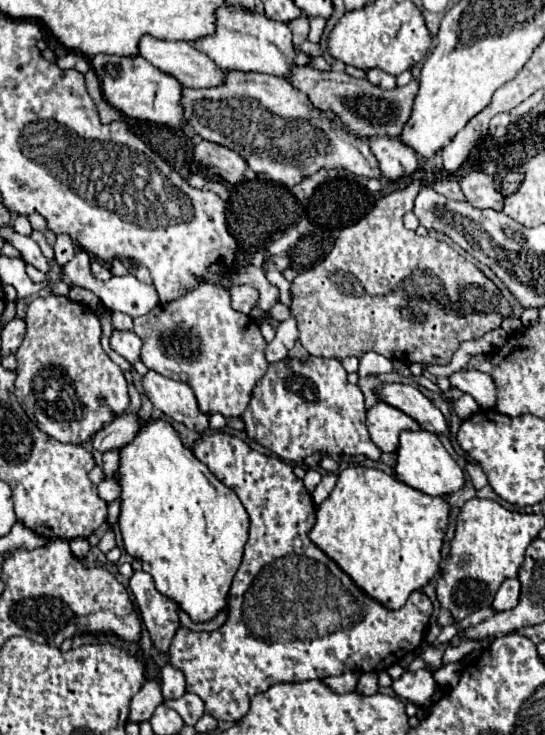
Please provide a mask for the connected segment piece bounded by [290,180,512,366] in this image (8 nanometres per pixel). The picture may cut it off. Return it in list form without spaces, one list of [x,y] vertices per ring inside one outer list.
[[[414,180],[410,186],[406,186],[404,190],[396,190],[384,198],[378,200],[378,204],[356,224],[352,226],[346,226],[344,230],[340,230],[338,238],[336,238],[336,244],[332,248],[332,252],[316,266],[312,266],[310,270],[306,272],[300,272],[294,276],[294,280],[290,282],[290,294],[292,294],[292,302],[290,302],[290,312],[294,314],[296,322],[298,322],[298,332],[300,332],[300,342],[302,346],[308,350],[308,354],[312,356],[324,356],[324,358],[350,358],[350,356],[362,356],[366,352],[378,352],[390,360],[398,360],[398,362],[426,362],[426,364],[450,364],[452,360],[452,354],[458,350],[458,344],[464,342],[464,340],[474,340],[474,338],[480,338],[484,336],[486,332],[494,330],[494,328],[500,328],[502,320],[506,316],[512,314],[512,308],[508,304],[508,300],[502,296],[502,292],[498,290],[498,286],[486,278],[478,268],[476,264],[472,264],[470,260],[466,260],[464,256],[460,256],[450,244],[446,244],[444,240],[436,240],[434,236],[418,236],[414,230],[408,230],[404,228],[404,222],[402,222],[402,216],[412,210],[412,204],[414,204],[414,198],[420,190],[420,182]]]

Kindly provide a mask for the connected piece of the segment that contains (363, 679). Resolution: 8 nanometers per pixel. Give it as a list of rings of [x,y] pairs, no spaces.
[[[368,672],[368,674],[360,674],[358,678],[358,686],[356,686],[356,692],[360,694],[376,694],[378,692],[378,674],[376,672]]]

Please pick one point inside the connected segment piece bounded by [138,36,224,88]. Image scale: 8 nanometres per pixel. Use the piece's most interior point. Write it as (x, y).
(179, 59)

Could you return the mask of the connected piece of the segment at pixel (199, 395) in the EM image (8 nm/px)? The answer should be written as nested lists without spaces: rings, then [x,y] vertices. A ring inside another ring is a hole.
[[[200,284],[180,300],[156,306],[152,312],[134,318],[134,332],[144,342],[140,360],[162,376],[190,384],[198,408],[204,414],[222,414],[224,418],[240,416],[252,398],[258,378],[262,378],[268,368],[264,358],[266,340],[260,334],[258,324],[248,314],[232,308],[228,290],[220,286]],[[178,330],[192,342],[196,340],[196,344],[186,350],[168,348],[168,340],[176,336]]]

